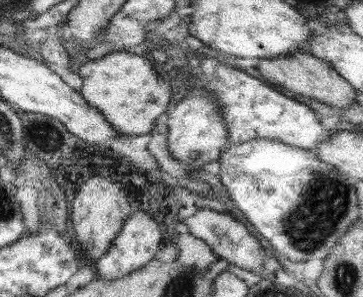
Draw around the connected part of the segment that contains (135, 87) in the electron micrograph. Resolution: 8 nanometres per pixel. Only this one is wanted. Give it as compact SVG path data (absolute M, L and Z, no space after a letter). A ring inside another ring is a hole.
M126 50L109 52L99 60L92 59L82 64L78 75L82 80L82 87L77 91L79 96L101 113L121 137L149 133L156 117L173 102L170 81L152 68L148 55L138 56Z

